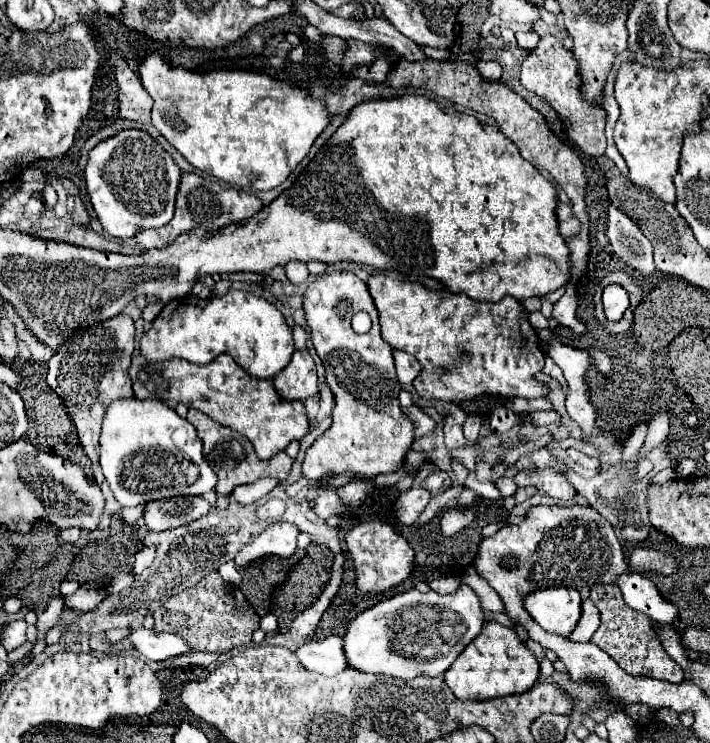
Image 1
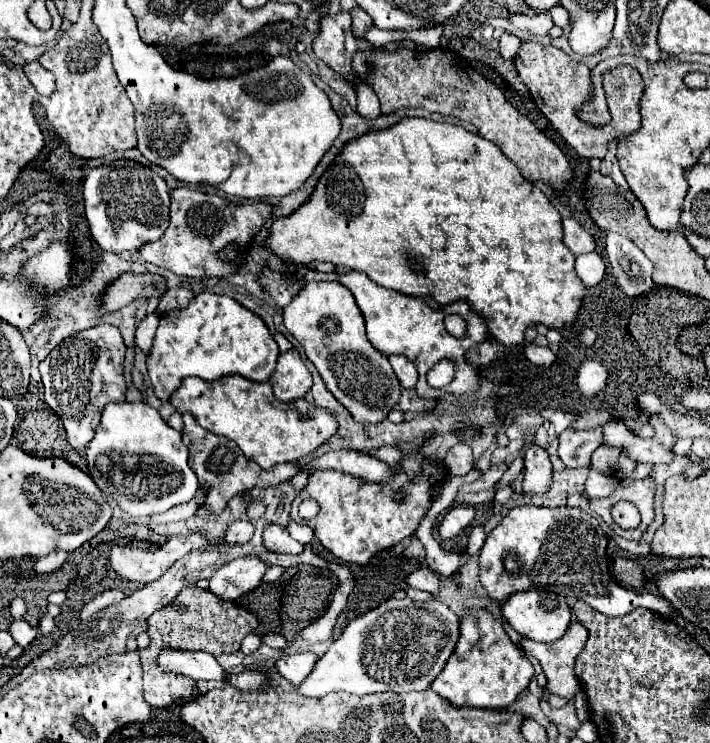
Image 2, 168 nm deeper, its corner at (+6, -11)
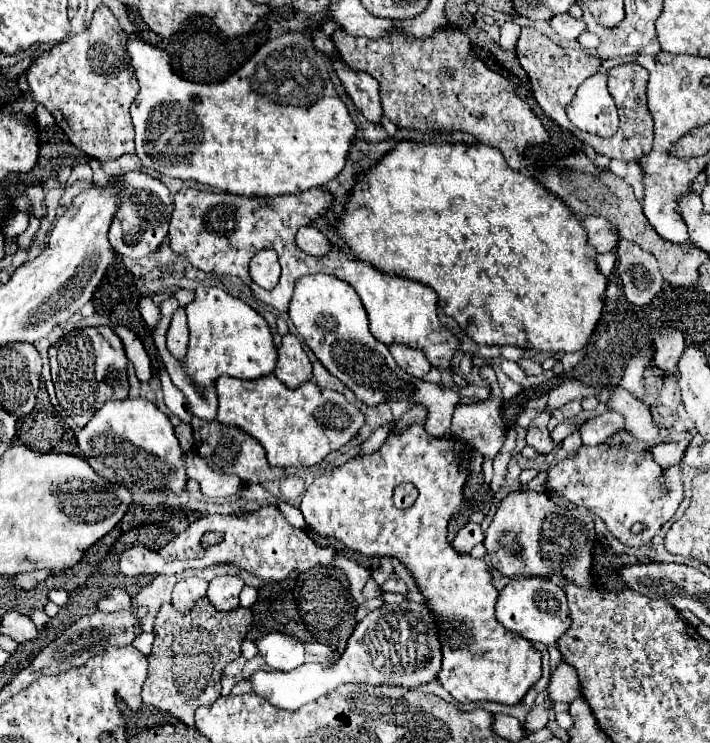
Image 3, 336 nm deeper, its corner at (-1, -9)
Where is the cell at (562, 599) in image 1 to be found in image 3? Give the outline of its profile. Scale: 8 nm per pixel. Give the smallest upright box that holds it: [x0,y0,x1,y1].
[496,578,570,644]

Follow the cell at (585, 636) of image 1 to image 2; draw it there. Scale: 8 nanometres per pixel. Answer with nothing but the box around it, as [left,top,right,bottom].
[519,620,589,698]

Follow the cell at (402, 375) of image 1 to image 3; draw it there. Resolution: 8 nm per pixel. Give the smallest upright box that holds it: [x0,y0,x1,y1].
[388,344,432,378]

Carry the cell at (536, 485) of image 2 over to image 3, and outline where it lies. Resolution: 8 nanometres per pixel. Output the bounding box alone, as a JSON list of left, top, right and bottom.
[526,412,554,454]

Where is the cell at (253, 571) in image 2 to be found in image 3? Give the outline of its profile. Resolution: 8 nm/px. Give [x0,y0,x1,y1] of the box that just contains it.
[206,576,244,612]

